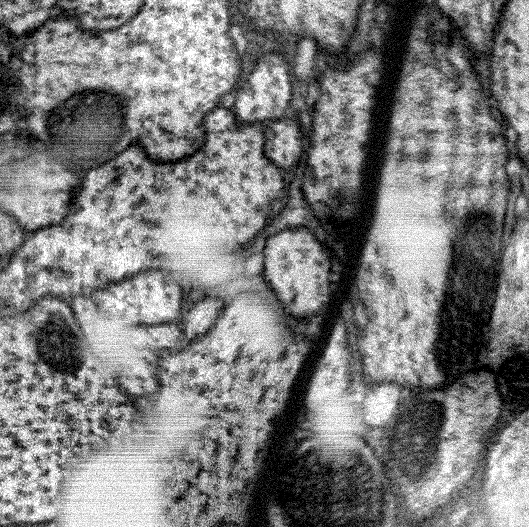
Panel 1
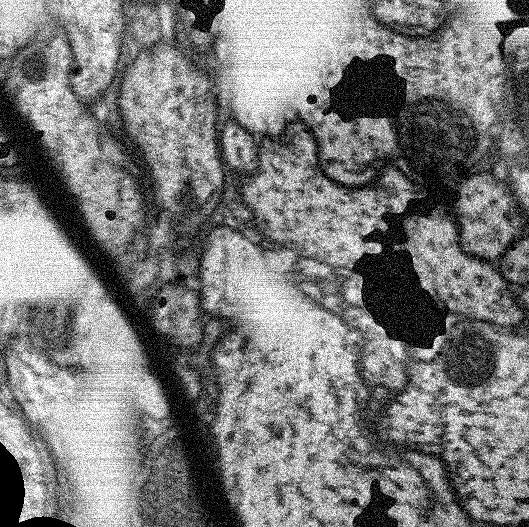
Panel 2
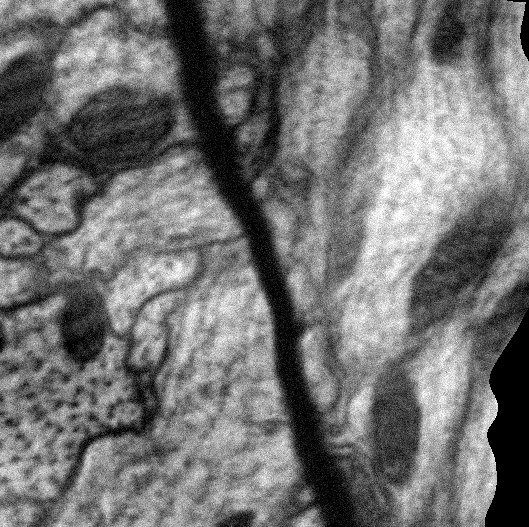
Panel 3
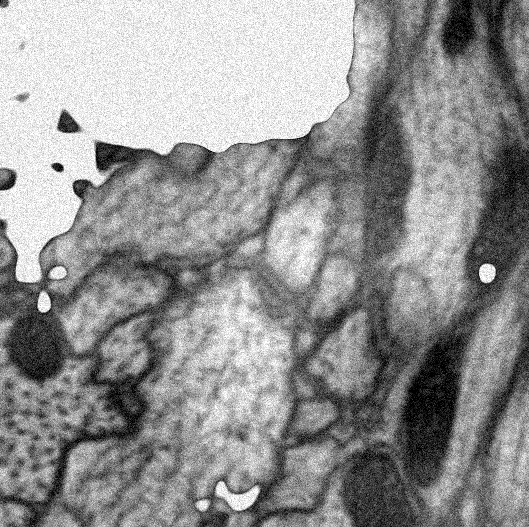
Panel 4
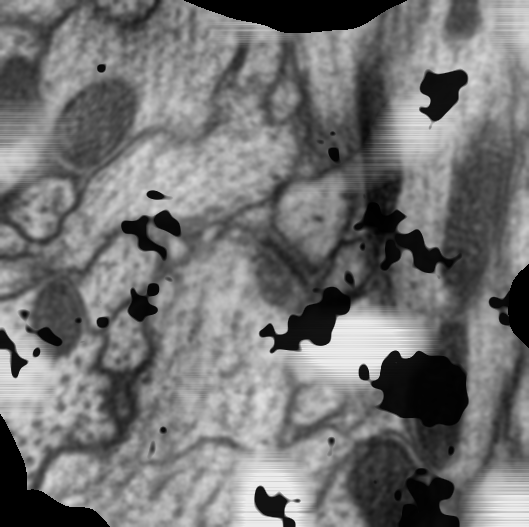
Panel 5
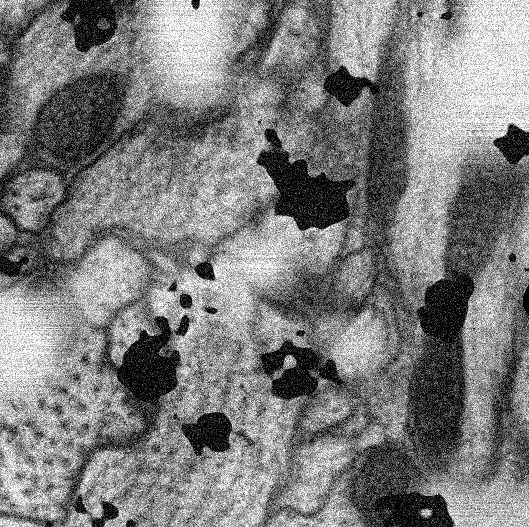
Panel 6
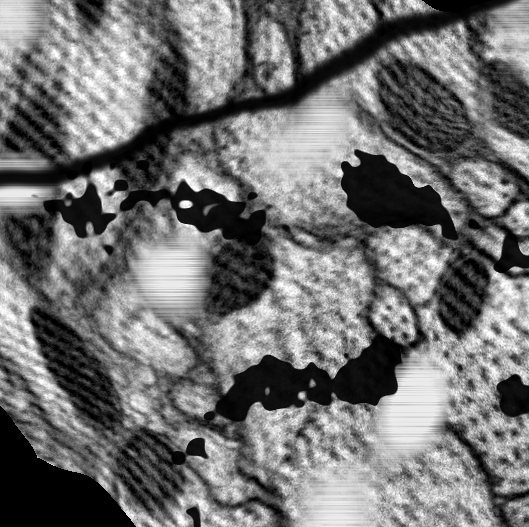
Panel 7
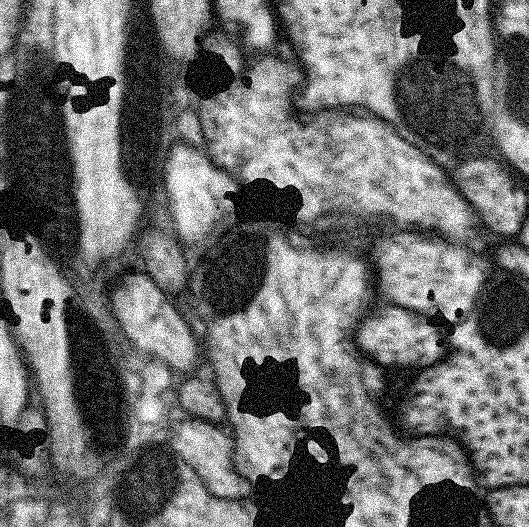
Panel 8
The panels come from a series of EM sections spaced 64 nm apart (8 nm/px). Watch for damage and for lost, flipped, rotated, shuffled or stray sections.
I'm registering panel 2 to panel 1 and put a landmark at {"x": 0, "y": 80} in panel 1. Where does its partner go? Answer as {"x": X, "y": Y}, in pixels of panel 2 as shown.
{"x": 528, "y": 91}

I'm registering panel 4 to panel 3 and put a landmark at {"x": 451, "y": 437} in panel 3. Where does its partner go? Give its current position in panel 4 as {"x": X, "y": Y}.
{"x": 482, "y": 441}

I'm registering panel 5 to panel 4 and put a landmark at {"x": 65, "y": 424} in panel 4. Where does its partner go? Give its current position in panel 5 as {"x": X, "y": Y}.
{"x": 56, "y": 425}

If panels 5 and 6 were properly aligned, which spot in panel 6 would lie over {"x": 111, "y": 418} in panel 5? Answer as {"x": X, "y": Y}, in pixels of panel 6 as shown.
{"x": 136, "y": 411}

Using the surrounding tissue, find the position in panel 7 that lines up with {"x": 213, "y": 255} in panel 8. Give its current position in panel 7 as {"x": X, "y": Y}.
{"x": 210, "y": 253}

